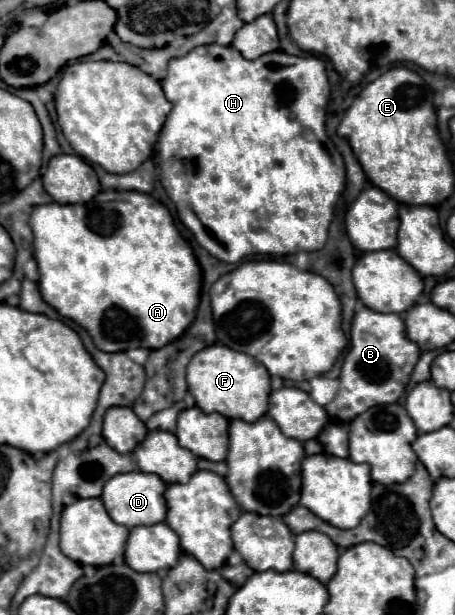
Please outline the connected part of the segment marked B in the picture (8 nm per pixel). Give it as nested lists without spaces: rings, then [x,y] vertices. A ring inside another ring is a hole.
[[[363,308],[353,316],[349,350],[341,364],[339,374],[339,392],[325,410],[341,420],[349,422],[357,414],[363,414],[369,406],[393,404],[405,392],[409,376],[419,360],[419,350],[405,338],[405,322],[397,314],[377,314],[369,308]]]

